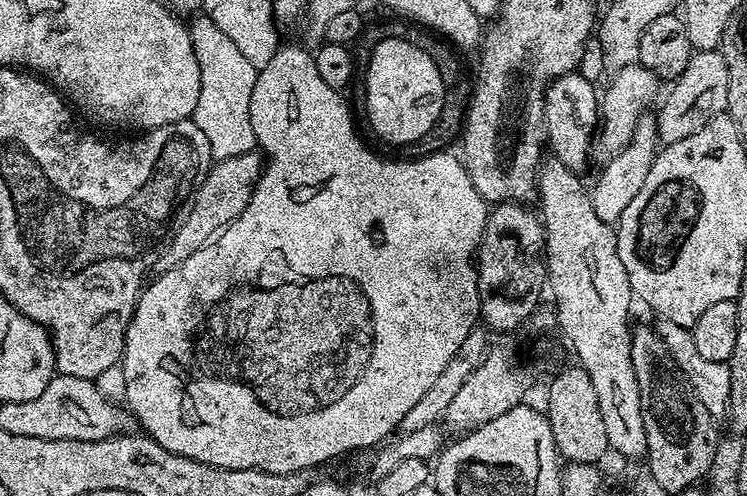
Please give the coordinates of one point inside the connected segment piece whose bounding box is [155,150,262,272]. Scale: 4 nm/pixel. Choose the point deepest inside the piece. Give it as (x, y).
(226, 191)

